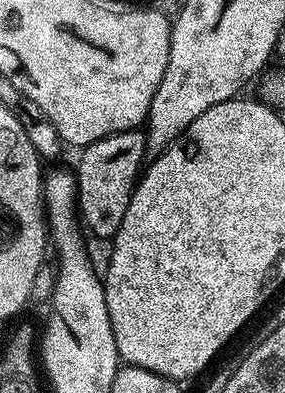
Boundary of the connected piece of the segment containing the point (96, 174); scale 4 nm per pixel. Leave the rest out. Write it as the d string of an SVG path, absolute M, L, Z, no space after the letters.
M141 128L129 129L123 133L113 133L81 150L82 158L76 168L78 200L76 211L87 230L91 229L98 237L112 239L124 223L128 203L134 194L140 174L147 160L146 134Z

